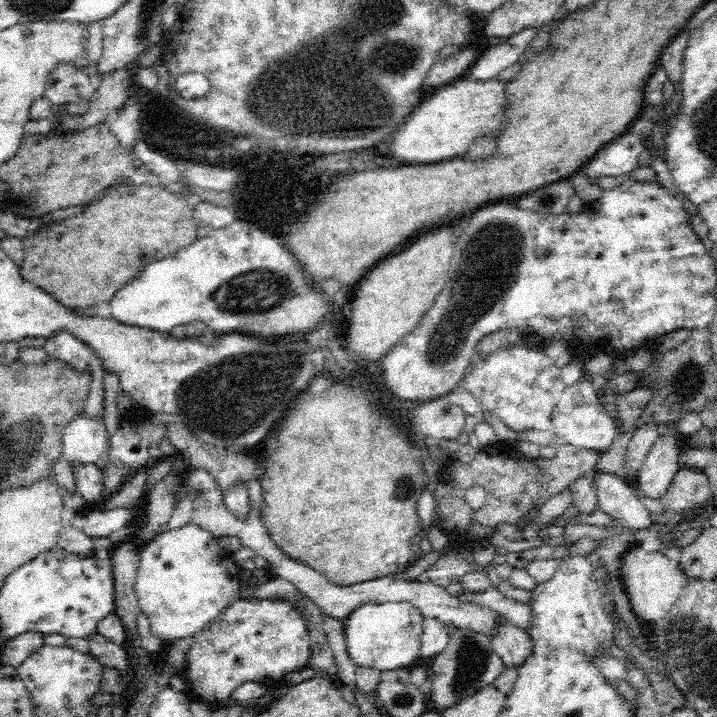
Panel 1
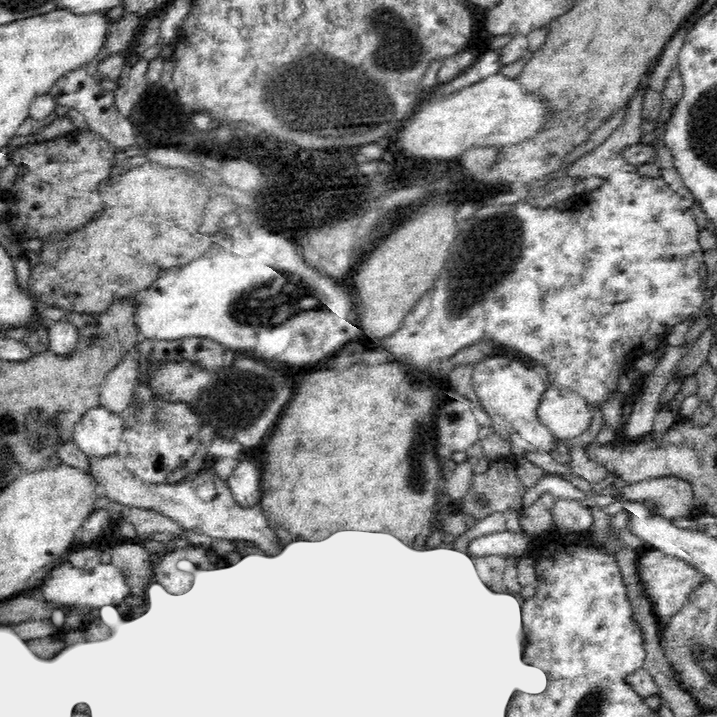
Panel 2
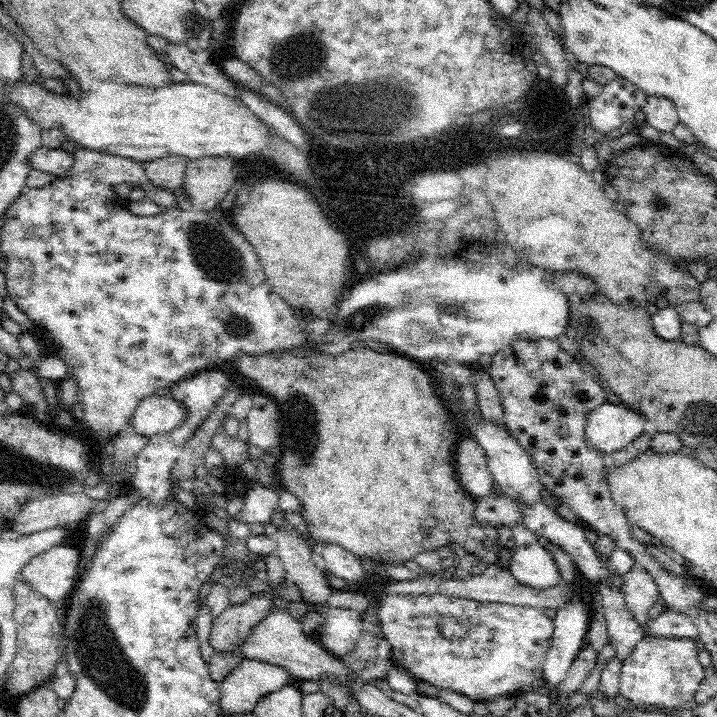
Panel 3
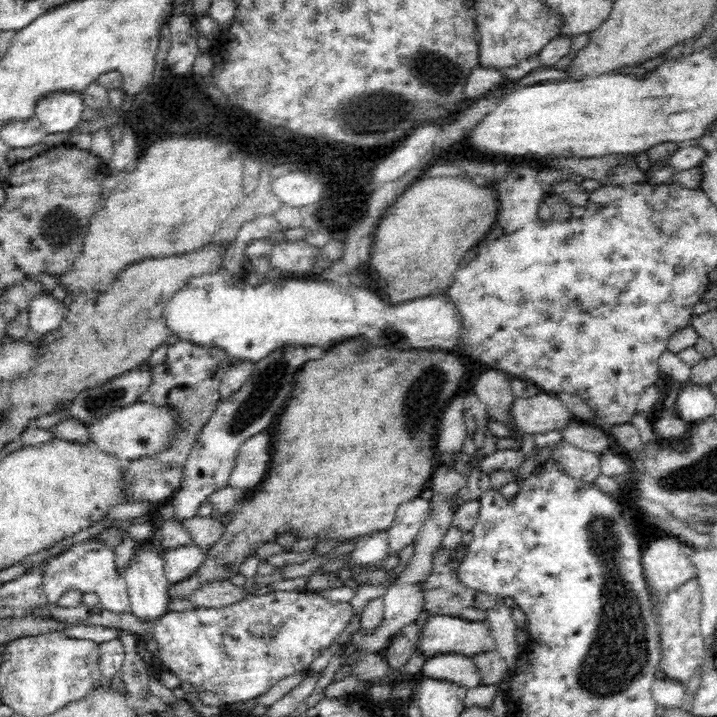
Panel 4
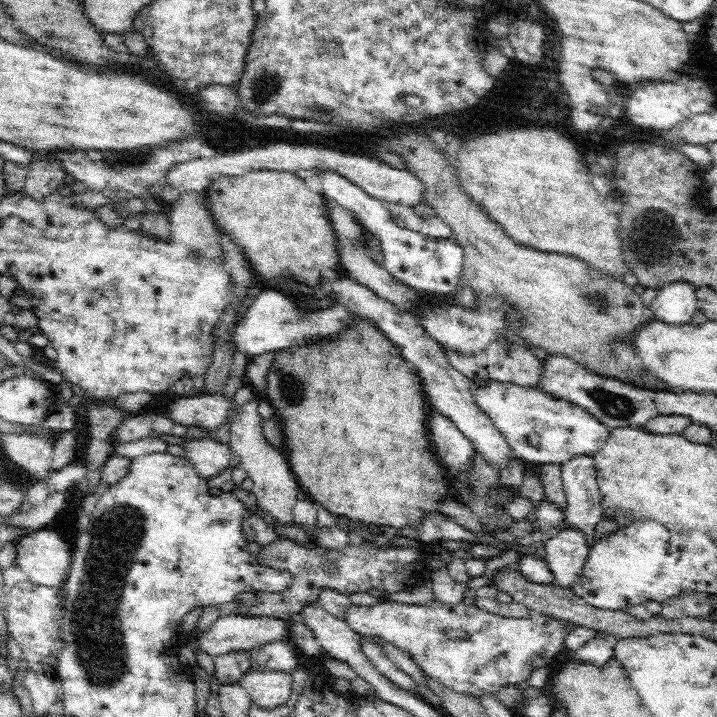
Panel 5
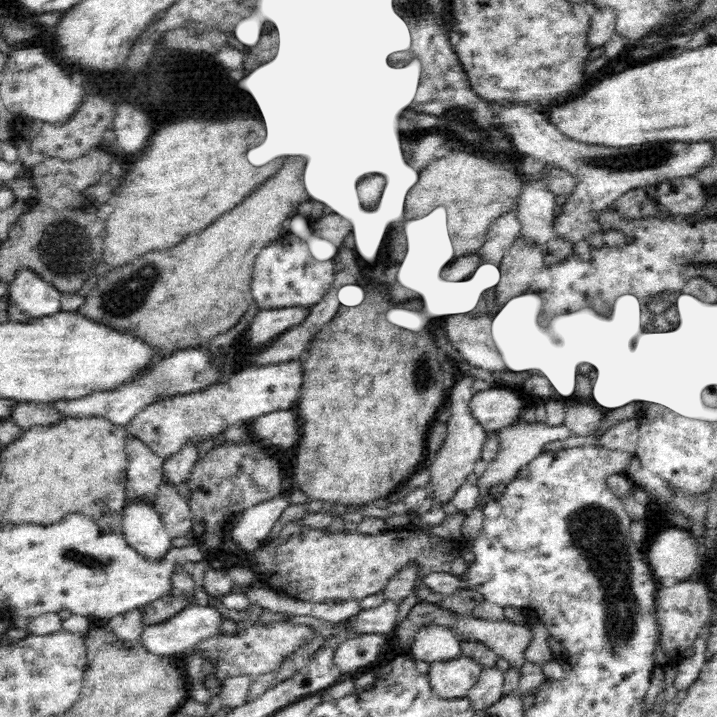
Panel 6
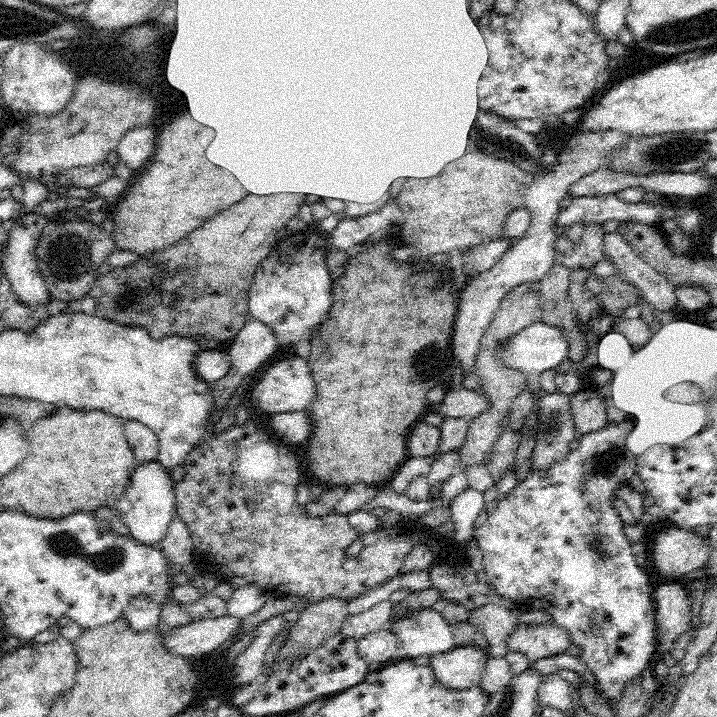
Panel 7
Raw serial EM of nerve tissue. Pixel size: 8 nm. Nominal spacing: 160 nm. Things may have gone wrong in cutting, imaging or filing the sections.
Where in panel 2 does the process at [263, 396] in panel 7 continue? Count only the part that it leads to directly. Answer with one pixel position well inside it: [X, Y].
[100, 433]

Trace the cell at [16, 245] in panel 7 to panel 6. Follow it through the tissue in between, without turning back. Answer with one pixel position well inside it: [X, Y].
[32, 294]

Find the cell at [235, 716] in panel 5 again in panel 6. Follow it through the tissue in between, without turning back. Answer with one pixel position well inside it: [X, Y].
[489, 690]

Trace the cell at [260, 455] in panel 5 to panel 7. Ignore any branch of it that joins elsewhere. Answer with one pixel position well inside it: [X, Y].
[531, 259]

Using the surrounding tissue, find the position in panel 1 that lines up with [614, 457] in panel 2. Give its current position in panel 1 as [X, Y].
[622, 461]

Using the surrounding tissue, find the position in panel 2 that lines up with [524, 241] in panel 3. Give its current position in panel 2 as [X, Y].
[200, 245]

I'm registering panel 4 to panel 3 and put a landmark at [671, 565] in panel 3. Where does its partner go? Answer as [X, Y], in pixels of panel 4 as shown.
[45, 565]

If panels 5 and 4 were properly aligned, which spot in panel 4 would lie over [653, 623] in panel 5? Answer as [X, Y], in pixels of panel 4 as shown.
[63, 623]

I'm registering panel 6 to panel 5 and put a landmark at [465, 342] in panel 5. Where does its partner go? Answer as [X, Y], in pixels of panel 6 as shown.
[251, 342]

